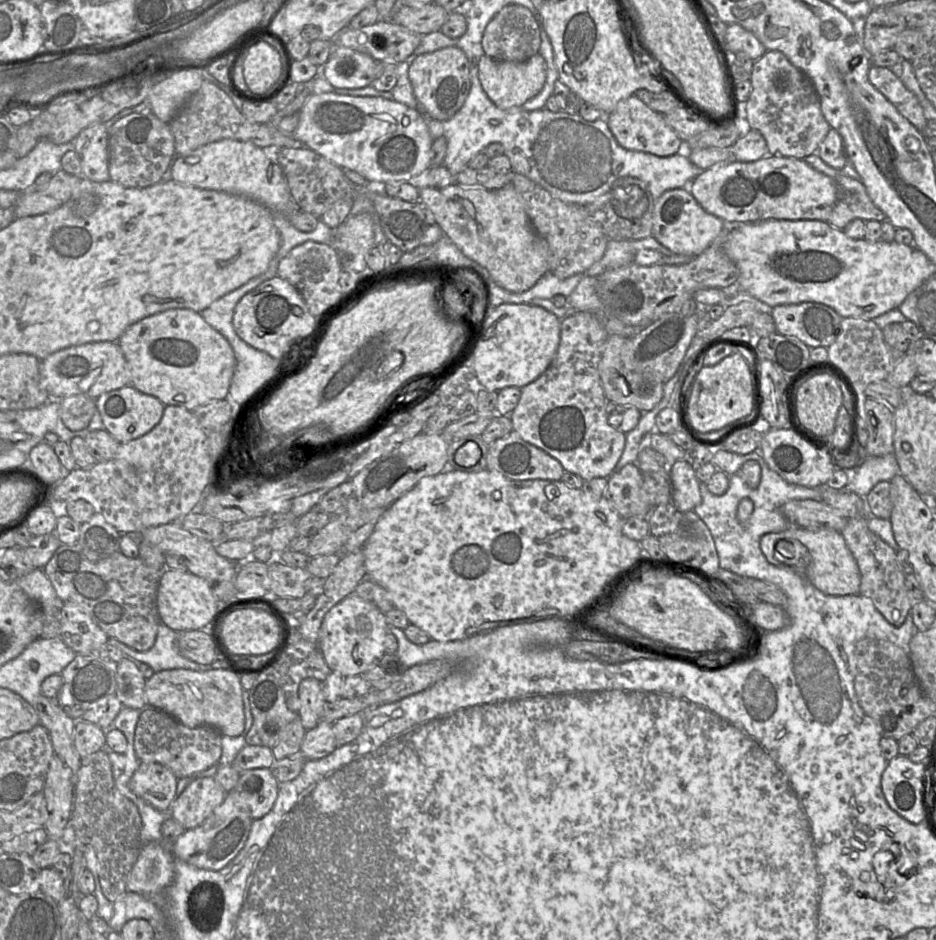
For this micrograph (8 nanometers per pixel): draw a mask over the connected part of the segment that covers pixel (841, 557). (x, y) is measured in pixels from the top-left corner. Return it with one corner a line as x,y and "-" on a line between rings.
791,525
785,531
763,535
760,539
760,549
770,564
795,570
824,594
859,594
859,568
840,532
832,529
809,530

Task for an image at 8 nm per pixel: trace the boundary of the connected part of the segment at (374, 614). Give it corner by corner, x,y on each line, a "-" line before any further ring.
355,595
345,597
325,615
318,640
319,649
330,669
343,677
359,676
385,654
385,637
390,625
375,604

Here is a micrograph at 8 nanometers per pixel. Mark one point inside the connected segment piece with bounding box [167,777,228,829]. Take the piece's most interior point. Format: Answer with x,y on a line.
199,799

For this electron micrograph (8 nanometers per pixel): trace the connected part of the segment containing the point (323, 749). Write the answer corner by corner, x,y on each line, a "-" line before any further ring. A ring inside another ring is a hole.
320,721
316,727
307,730
302,741
300,754
307,760
315,760
332,753
338,747
333,723

